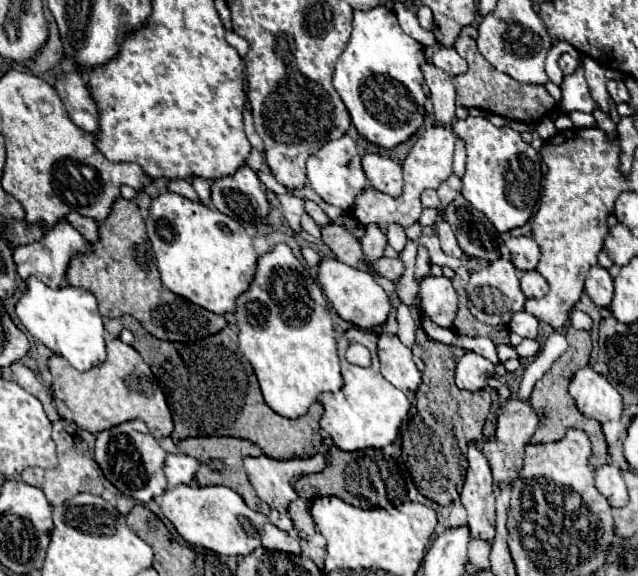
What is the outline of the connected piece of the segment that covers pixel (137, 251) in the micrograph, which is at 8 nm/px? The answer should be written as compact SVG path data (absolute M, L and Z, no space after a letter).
M118 199L114 203L112 213L100 223L100 241L92 247L90 255L76 255L70 261L66 281L72 287L90 291L98 299L102 317L132 315L148 333L162 341L198 341L226 327L222 315L206 311L162 285L144 217L134 201Z

